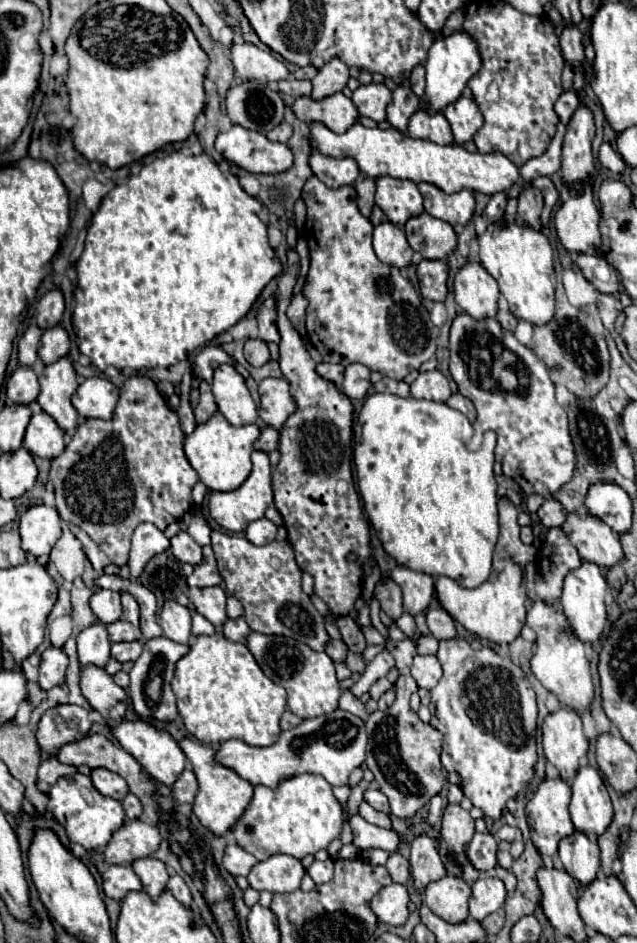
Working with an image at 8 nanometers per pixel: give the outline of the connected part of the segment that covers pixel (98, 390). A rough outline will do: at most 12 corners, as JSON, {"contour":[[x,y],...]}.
{"contour":[[91,377],[71,403],[85,419],[113,419],[119,391]]}

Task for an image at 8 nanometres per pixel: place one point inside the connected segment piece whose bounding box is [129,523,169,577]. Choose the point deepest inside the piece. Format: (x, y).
(147, 541)

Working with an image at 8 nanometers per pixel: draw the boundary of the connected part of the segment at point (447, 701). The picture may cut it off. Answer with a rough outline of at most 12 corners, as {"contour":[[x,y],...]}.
{"contour":[[445,639],[431,725],[487,817],[527,789],[537,701],[515,663]]}

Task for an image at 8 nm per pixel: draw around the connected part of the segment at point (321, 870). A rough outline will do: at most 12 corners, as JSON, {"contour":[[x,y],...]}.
{"contour":[[333,859],[313,861],[307,869],[317,885],[331,881]]}

